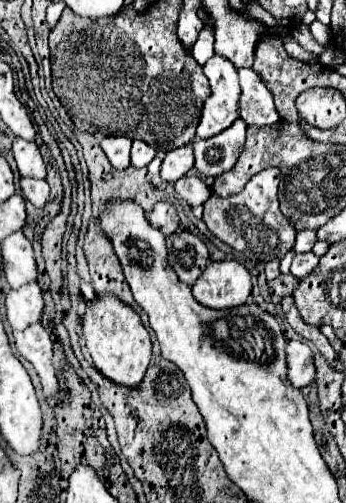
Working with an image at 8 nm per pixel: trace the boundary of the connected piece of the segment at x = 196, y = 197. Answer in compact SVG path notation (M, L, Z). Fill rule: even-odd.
M185 175L179 181L175 181L175 191L191 207L203 205L207 201L207 195L211 195L209 185L201 177L197 177L197 175Z

